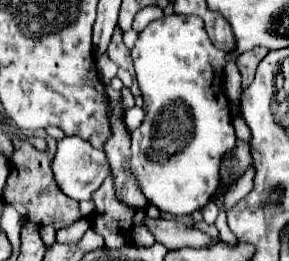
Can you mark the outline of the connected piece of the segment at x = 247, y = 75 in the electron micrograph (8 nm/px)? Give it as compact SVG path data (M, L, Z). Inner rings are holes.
M252 48L248 52L242 52L238 56L238 68L240 68L240 74L242 74L242 86L248 88L248 84L252 82L254 74L256 74L256 68L260 64L260 60L268 54L266 48Z

